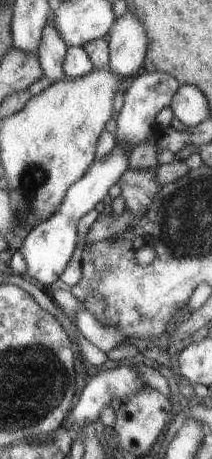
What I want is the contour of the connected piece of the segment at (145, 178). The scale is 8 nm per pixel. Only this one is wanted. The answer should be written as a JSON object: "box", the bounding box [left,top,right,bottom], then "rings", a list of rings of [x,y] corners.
{"box":[117,169,163,218],"rings":[[[126,169],[117,184],[121,188],[121,196],[126,200],[126,207],[138,218],[148,211],[152,199],[163,187],[156,181],[153,169]]]}

